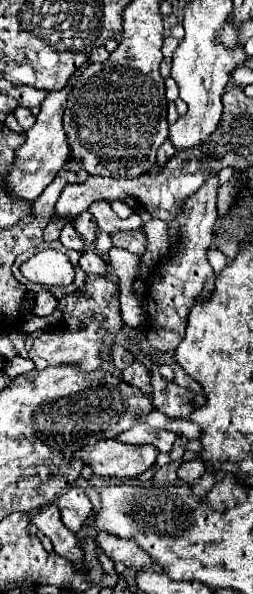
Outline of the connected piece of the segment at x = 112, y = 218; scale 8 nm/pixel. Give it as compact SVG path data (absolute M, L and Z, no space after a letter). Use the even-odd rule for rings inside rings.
M109 202L91 204L89 212L97 220L97 228L103 230L103 232L109 232L109 234L113 234L117 230L139 230L139 228L143 228L143 222L141 222L139 214L131 216L131 222L125 222L125 220L121 220L121 218L115 216L115 212L109 206Z

